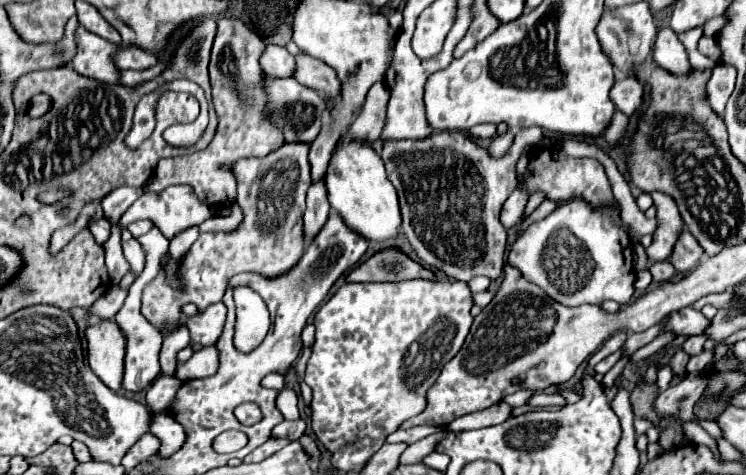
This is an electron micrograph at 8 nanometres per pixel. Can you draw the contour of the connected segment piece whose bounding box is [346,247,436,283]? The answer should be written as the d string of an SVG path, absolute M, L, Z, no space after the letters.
M388 247L374 253L362 265L358 265L346 283L384 283L384 281L404 281L404 279L436 279L430 269L412 261L398 247Z

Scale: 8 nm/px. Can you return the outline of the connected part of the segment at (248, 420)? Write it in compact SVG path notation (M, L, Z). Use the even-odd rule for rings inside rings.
M243 403L234 410L236 418L246 426L256 424L262 419L260 408L254 403Z

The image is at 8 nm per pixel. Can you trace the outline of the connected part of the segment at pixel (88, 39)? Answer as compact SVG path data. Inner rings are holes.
M82 25L76 29L76 57L72 59L72 69L84 77L118 83L118 67L112 63L116 45L110 45L98 35L92 35Z

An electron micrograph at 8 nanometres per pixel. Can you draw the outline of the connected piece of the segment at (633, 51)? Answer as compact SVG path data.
M632 3L626 7L618 7L618 9L604 9L598 25L596 25L596 35L598 41L604 49L604 53L612 59L612 63L628 75L630 65L644 61L650 55L650 47L652 47L652 39L656 39L656 27L652 21L652 13L644 3Z

